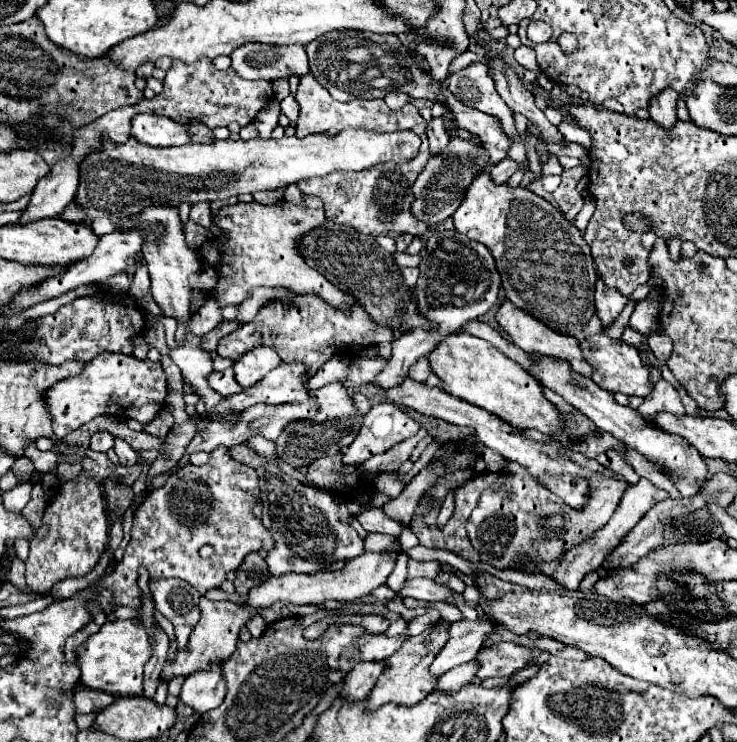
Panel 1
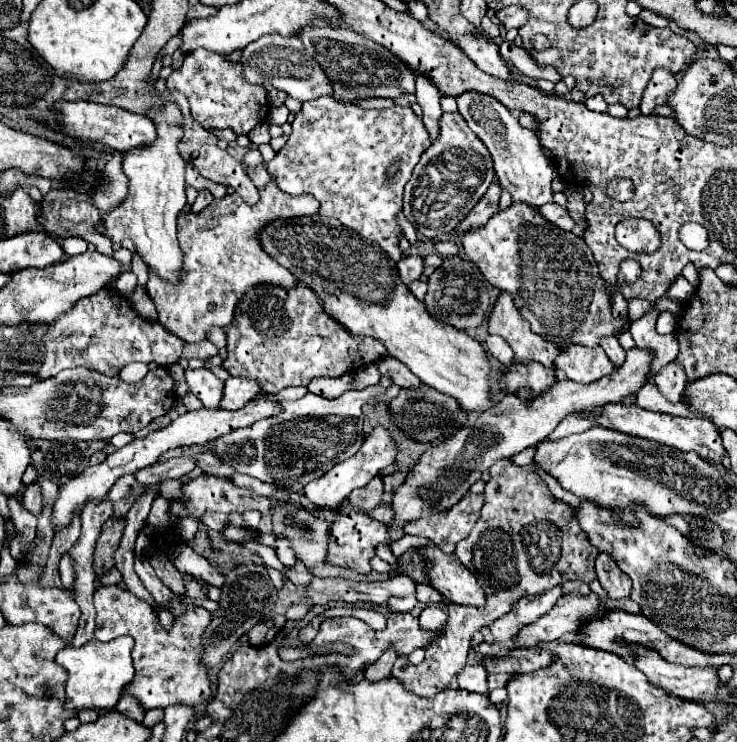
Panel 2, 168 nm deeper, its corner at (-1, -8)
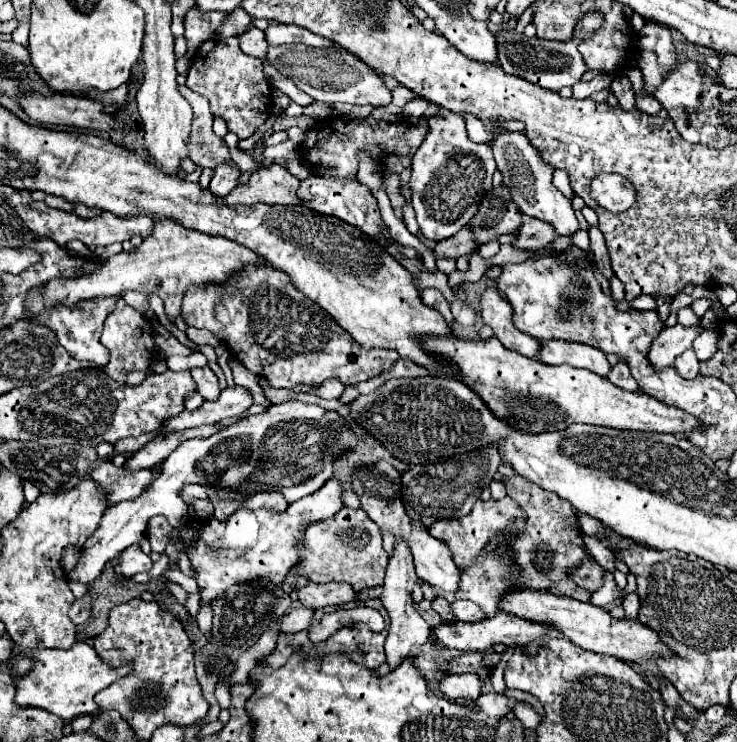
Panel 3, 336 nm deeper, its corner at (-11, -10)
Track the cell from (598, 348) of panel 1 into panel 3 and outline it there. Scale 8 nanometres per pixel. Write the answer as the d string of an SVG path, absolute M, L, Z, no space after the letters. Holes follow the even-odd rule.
M543 341L539 359L547 365L571 365L589 369L601 377L607 377L611 371L611 365L607 361L607 355L603 355L601 349L581 343L569 343L569 341Z

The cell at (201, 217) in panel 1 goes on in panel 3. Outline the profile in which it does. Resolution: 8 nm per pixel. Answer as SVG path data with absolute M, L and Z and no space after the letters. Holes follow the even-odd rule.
M219 165L215 169L215 175L209 183L209 193L215 197L225 197L229 191L233 191L237 187L237 177L241 175L241 171L237 167L229 167L229 165Z

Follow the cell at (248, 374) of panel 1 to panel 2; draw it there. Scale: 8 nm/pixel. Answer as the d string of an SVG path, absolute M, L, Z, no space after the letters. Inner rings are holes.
M229 377L225 381L223 399L219 409L241 409L247 401L251 401L261 391L259 383L253 379L241 379L241 377Z

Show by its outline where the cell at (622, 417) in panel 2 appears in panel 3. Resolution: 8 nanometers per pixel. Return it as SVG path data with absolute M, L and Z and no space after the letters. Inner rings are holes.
M461 337L421 341L429 353L449 359L459 367L461 381L481 395L495 417L515 423L529 433L561 431L573 423L587 423L613 429L655 431L687 437L691 431L701 431L699 427L703 427L693 415L687 415L677 407L667 407L655 397L649 397L641 391L623 391L609 379L603 379L587 369L567 365L553 367L545 365L539 359L529 359L517 351L507 349L497 337L491 337L487 341L467 341Z

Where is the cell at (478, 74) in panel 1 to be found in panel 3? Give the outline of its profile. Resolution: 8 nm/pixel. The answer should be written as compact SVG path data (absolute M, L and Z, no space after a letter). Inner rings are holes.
M491 121L491 123L493 123L493 131L491 131L493 139L489 143L497 161L497 169L503 175L503 185L509 189L513 203L519 207L521 213L555 225L555 231L559 231L559 235L573 235L579 229L579 221L575 217L575 209L571 207L571 199L567 199L553 185L555 167L551 167L551 163L547 163L541 157L539 149L529 141L525 133L503 129L499 127L499 121Z

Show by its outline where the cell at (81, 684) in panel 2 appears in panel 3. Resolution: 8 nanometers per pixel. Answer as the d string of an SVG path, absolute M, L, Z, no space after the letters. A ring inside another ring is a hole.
M81 641L71 649L37 649L31 651L23 647L13 647L11 655L31 655L37 659L33 671L17 679L17 697L15 701L19 705L33 705L41 707L63 721L71 721L79 715L97 715L99 705L95 703L95 695L109 687L111 683L119 681L123 675L129 675L133 671L133 663L125 663L121 667L113 667L105 663L93 649L93 645Z

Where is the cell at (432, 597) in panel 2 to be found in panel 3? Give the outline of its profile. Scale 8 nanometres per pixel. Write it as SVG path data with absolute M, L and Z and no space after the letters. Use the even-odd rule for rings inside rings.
M435 597L435 599L433 599L433 609L441 616L443 623L457 621L455 616L451 615L450 603L447 599L443 599L443 597Z

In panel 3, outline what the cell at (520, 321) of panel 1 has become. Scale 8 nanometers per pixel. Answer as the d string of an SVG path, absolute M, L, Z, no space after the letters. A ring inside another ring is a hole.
M487 289L483 293L479 313L505 347L519 351L531 359L539 357L539 349L541 349L543 341L537 337L531 337L515 327L511 303L497 289Z

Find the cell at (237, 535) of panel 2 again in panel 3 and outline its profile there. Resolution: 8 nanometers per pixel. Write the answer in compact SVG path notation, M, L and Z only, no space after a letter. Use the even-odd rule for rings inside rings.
M329 479L319 491L315 491L311 495L305 495L303 499L299 499L295 503L289 503L289 507L283 515L271 515L269 511L263 511L263 509L251 511L247 507L241 507L227 521L217 521L215 517L211 517L209 521L203 521L201 527L199 527L199 539L187 551L187 557L191 559L195 571L199 573L197 583L201 587L201 601L209 603L211 599L223 595L223 591L227 591L233 583L251 581L251 579L259 579L259 577L271 579L275 585L281 585L287 571L295 563L299 563L299 549L303 545L303 535L305 535L307 525L335 515L341 507L345 507L345 503L343 503L343 485L337 479Z

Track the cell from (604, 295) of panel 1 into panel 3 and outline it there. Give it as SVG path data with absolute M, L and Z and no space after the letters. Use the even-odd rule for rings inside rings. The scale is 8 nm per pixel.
M623 361L613 367L613 371L611 371L611 375L609 375L607 379L609 379L613 385L625 389L625 391L637 391L637 389L639 389L639 387L637 387L637 381L633 379L633 375L631 375L631 371L629 371L629 365L623 363Z

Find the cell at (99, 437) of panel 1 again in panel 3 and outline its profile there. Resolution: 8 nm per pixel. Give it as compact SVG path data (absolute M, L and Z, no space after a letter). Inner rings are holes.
M103 461L97 469L91 471L91 477L109 493L109 505L115 505L119 501L135 499L157 479L157 473L153 469L127 473L115 467L111 461Z

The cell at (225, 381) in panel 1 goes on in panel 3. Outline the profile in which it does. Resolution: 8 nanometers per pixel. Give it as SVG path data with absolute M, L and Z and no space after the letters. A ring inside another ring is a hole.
M209 367L191 369L191 375L193 375L195 383L197 383L197 391L201 393L201 397L205 401L217 401L219 399L221 387L219 387L219 381L217 381L217 375Z

